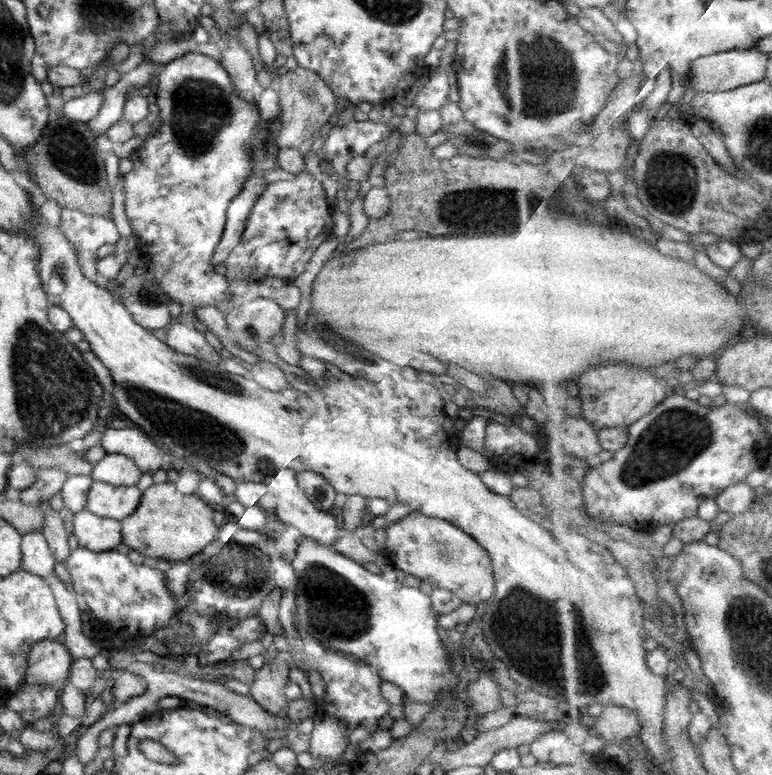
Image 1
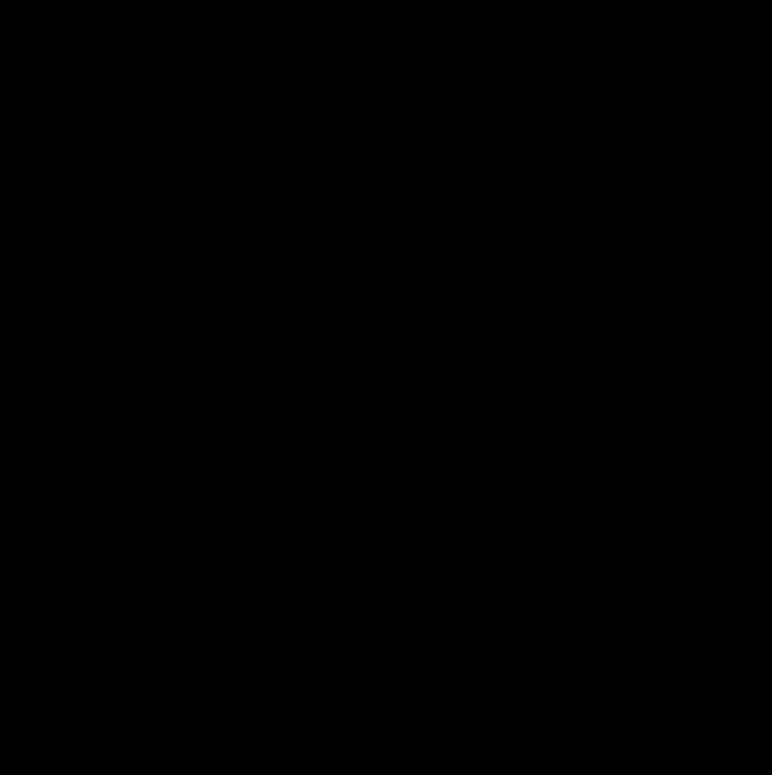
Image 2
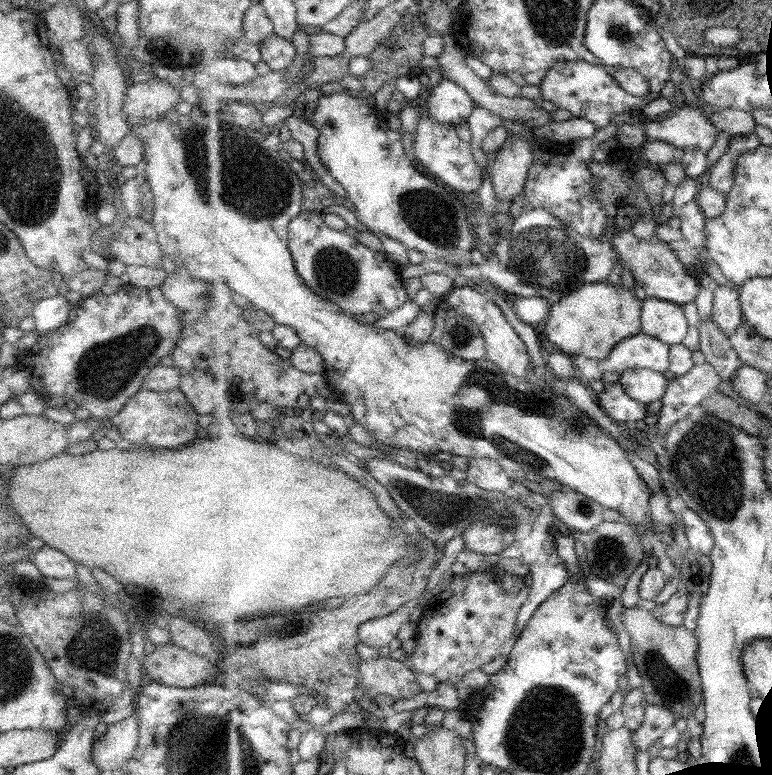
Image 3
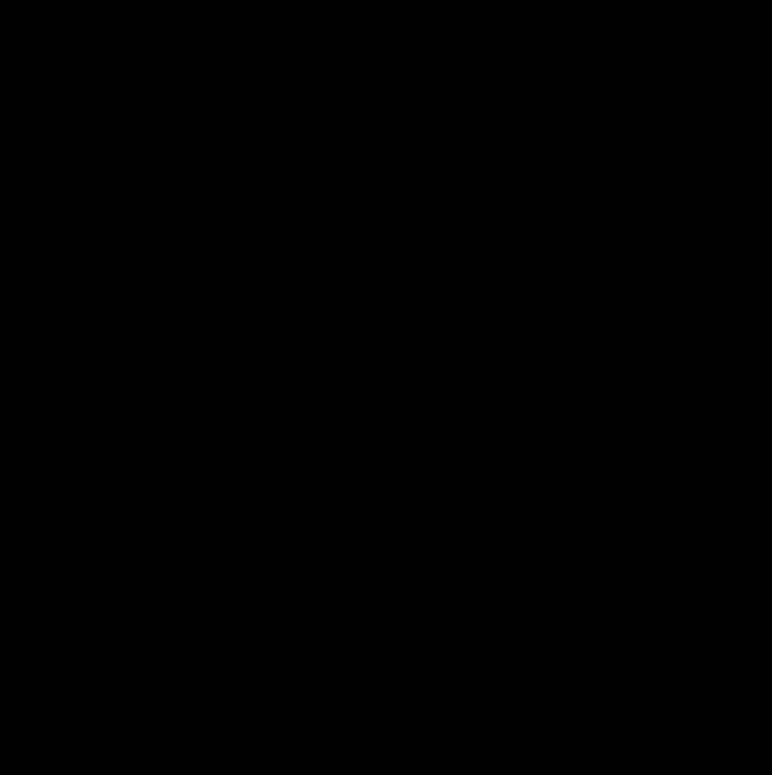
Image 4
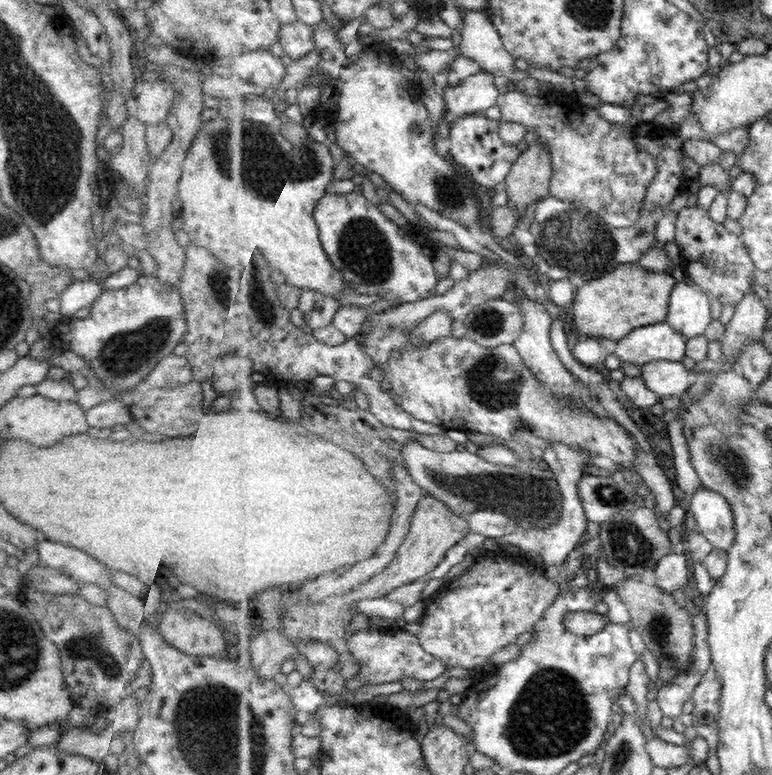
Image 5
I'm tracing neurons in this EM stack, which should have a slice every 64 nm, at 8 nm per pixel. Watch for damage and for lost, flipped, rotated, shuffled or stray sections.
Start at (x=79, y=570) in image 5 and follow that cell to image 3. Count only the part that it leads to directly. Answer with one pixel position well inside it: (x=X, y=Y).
(x=53, y=564)

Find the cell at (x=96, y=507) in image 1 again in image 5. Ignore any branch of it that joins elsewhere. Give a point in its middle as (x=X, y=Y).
(x=661, y=341)

